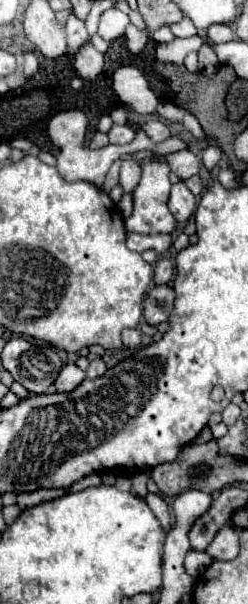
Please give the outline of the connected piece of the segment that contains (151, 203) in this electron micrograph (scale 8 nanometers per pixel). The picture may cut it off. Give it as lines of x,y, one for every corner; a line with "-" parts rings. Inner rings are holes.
160,158
158,160
144,160
140,162
142,168
142,176
138,186
132,192
132,200
134,200
134,210
132,216
126,220
126,232
138,232
138,234
158,234
158,232
166,232
170,234
176,228
176,220
172,218
166,202
168,202
168,194
170,194
170,164

